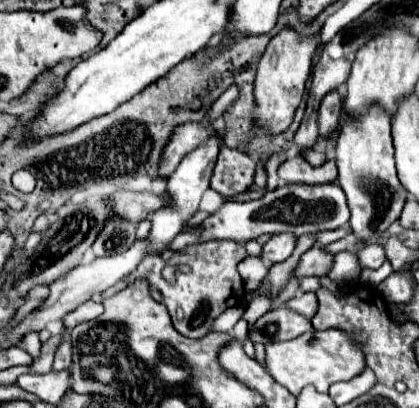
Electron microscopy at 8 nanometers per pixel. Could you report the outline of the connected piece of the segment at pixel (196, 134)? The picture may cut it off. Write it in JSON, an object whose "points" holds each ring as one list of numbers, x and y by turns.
{"points":[[187,122,183,126,175,128,175,134,171,136,171,142,165,146,163,156,161,156,161,174,167,178,177,164,181,162,181,158,193,150,197,144,205,142,211,134,213,134,213,126,203,126,203,124,195,124,195,122]]}

